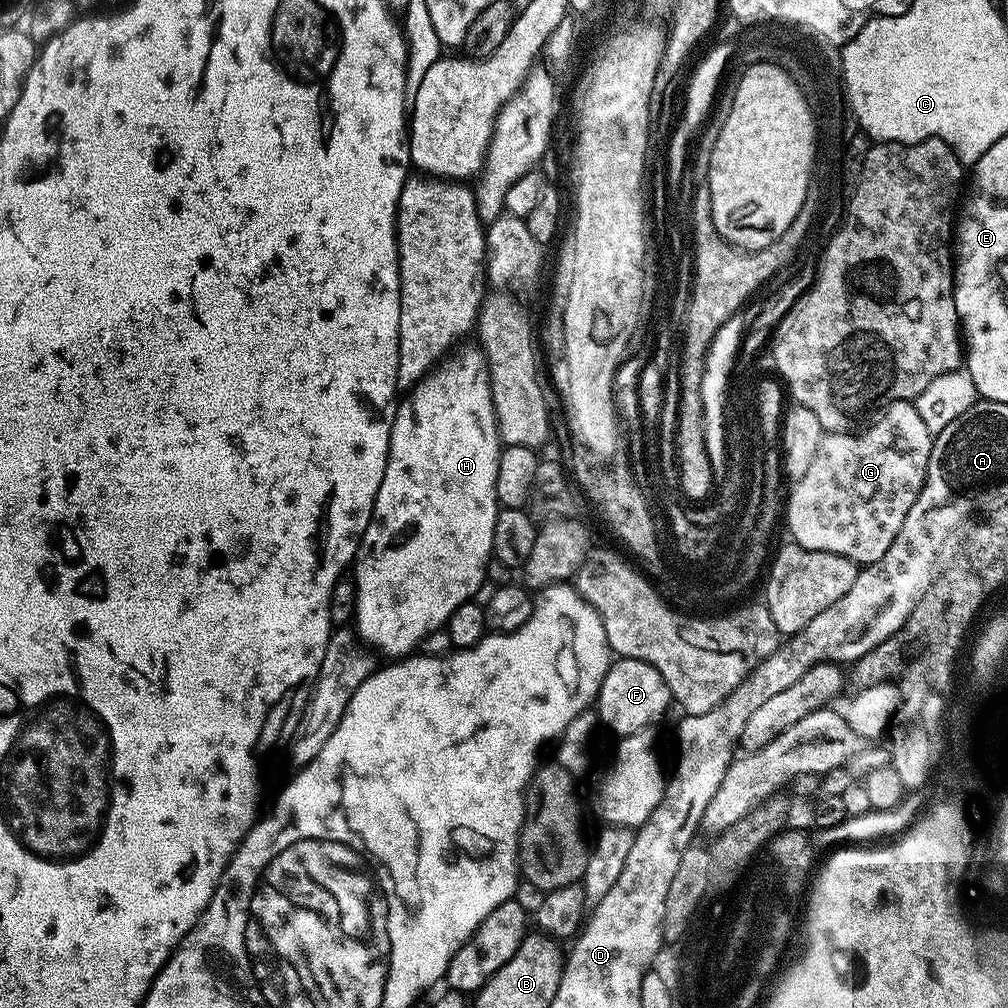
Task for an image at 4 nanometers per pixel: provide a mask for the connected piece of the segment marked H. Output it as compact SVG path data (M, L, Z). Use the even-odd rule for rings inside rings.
M480 350L454 352L447 358L441 359L427 375L412 385L410 391L405 395L409 396L405 400L403 397L399 401L390 434L386 474L382 474L382 486L378 486L372 517L356 551L354 561L354 569L356 568L356 572L354 571L356 582L354 626L358 632L359 630L362 632L361 637L367 643L372 642L376 647L381 648L388 655L388 658L403 658L415 653L423 638L430 631L443 629L447 625L450 614L454 614L454 610L458 610L460 604L471 600L475 590L486 579L485 572L488 560L493 557L494 522L498 511L496 483L498 482L498 458L502 451L502 444L496 431L496 411L492 401L492 387L488 384L488 361L485 360L483 351Z

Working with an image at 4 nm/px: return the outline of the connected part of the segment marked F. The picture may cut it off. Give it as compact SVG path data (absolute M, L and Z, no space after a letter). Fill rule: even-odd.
M613 659L608 668L606 678L602 682L600 692L594 701L595 711L598 713L601 725L605 729L616 732L617 737L629 736L643 728L651 728L664 716L668 704L673 703L670 690L658 674L654 666L641 660Z

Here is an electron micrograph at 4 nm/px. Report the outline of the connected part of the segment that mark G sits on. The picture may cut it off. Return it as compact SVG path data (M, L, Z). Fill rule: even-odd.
M894 400L881 412L884 413L861 436L855 436L852 430L824 435L818 454L814 454L814 462L810 462L806 474L791 485L792 493L786 496L786 518L788 514L788 528L795 543L810 550L845 556L863 566L878 562L894 542L906 512L923 488L934 434L926 430L926 422L922 422L922 414L918 414L915 403Z

